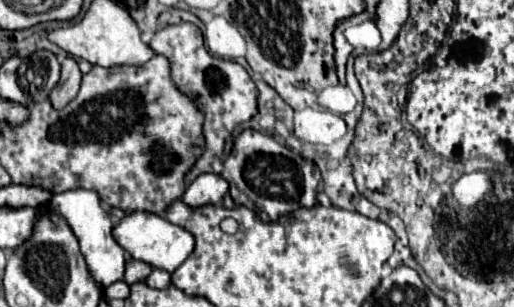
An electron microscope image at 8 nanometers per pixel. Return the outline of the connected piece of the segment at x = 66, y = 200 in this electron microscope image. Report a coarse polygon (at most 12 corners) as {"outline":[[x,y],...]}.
{"outline":[[96,191],[54,195],[92,279],[124,277],[126,253]]}

